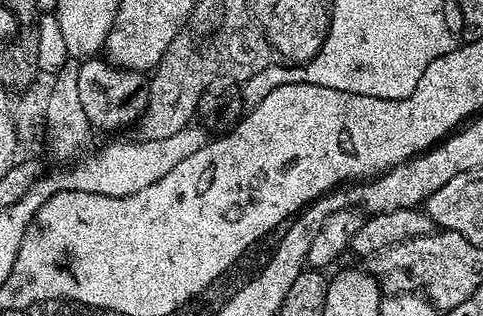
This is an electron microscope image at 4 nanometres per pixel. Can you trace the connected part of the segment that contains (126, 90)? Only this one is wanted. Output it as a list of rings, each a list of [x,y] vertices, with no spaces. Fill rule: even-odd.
[[[87,58],[78,71],[78,96],[90,127],[115,132],[136,123],[149,102],[149,80],[144,73],[119,68],[106,58]]]

